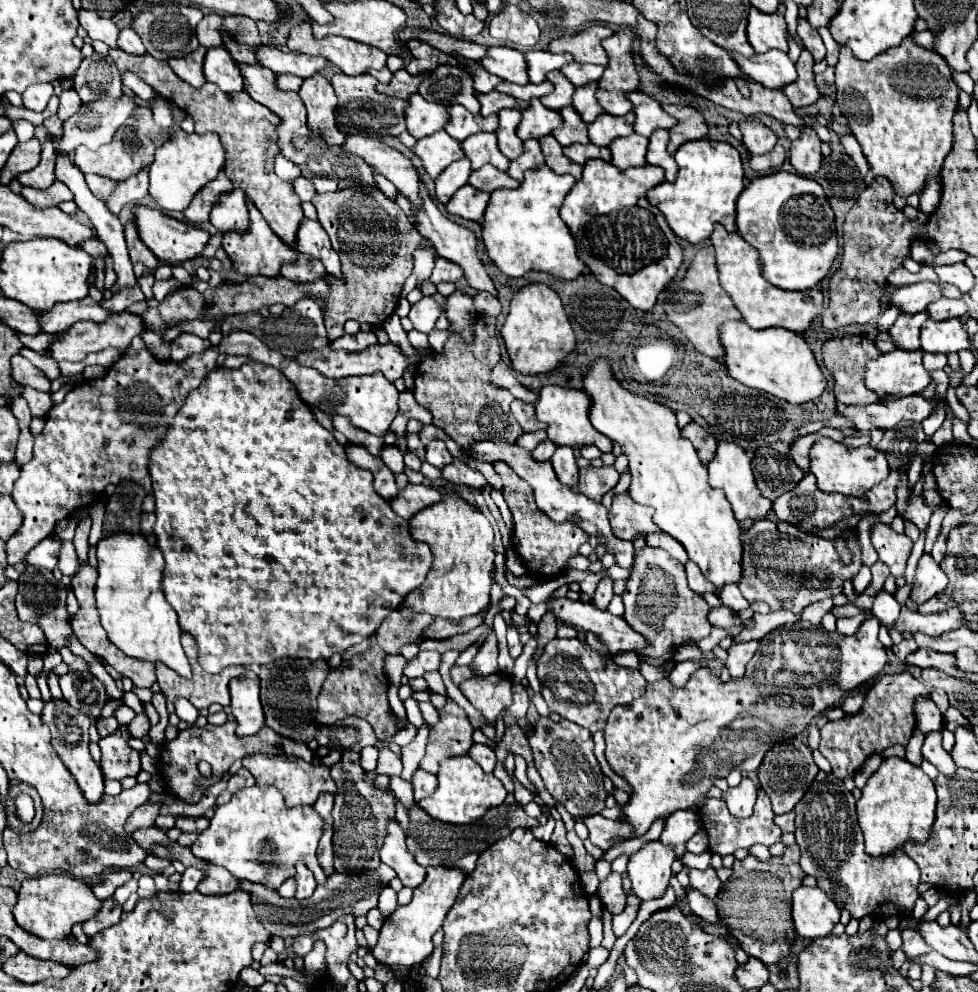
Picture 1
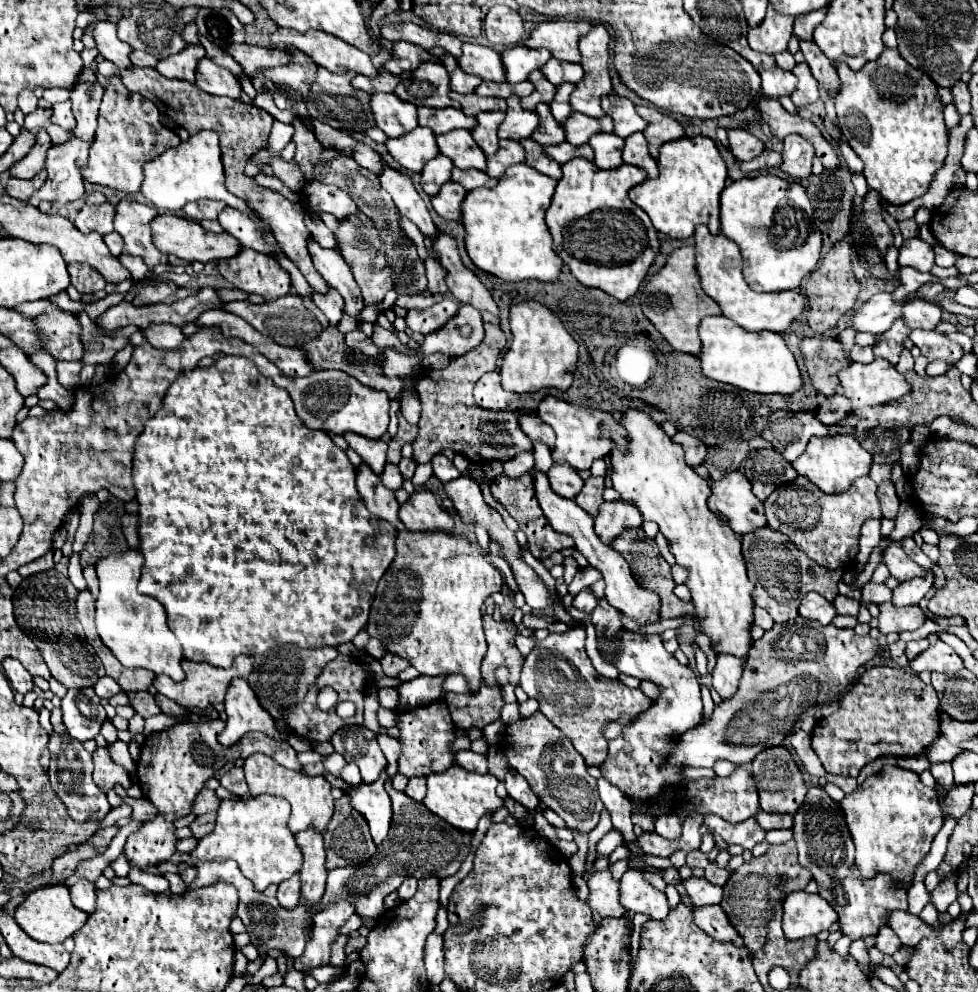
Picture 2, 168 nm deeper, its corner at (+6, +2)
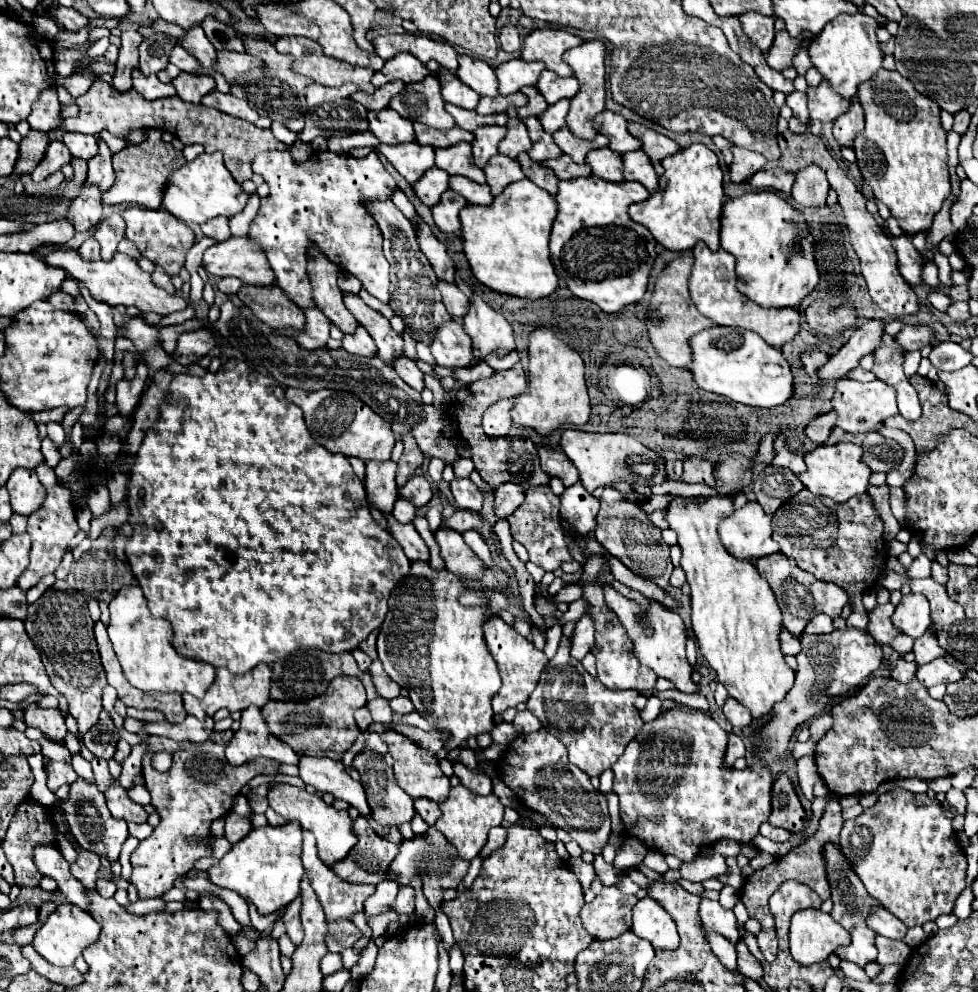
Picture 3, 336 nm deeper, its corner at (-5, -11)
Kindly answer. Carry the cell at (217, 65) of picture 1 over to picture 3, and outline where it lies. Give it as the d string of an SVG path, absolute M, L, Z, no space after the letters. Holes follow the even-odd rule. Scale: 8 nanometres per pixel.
M219 90L207 94L203 100L201 100L203 106L209 106L209 108L215 108L215 110L221 110L229 116L235 116L235 118L241 118L241 120L247 120L251 124L255 124L259 120L259 114L249 108L249 104L241 98L235 98L231 94L221 94Z

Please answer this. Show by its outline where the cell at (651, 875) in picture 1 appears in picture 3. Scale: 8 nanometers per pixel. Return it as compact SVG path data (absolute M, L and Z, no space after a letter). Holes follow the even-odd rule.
M649 896L639 900L633 908L633 926L631 930L651 942L651 946L659 950L675 950L679 948L677 926L671 916Z

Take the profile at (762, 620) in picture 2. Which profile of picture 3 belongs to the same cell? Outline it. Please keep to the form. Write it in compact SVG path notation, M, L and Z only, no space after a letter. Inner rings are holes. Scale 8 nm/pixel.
M785 628L781 632L781 650L789 656L797 656L801 652L801 638L797 636L791 636Z

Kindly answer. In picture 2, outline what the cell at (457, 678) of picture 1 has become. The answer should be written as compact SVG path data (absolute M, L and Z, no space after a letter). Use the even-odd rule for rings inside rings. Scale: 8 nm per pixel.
M436 675L436 677L418 677L414 681L402 683L398 687L400 693L400 709L412 709L412 707L422 707L432 701L438 701L442 697L442 685L446 681L446 675Z

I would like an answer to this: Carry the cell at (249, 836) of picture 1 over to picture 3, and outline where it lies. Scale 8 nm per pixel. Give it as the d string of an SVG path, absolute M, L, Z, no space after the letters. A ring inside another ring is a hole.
M289 822L281 828L253 828L247 838L235 844L231 852L221 858L219 866L207 870L207 876L215 886L233 890L251 902L259 914L271 914L285 908L299 896L299 884L305 874L301 864L301 846L303 836L299 824Z

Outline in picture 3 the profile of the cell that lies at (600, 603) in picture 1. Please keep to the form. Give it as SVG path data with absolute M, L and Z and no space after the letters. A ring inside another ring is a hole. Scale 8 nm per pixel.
M583 616L575 622L573 638L571 638L571 656L575 660L583 660L583 656L591 650L593 644L593 620L591 616Z

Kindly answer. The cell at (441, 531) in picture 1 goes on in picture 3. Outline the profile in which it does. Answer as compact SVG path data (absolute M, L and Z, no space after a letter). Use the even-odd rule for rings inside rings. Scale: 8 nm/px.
M413 562L411 570L405 580L399 582L395 592L389 598L389 612L383 620L381 632L377 636L377 652L379 660L383 664L383 670L389 674L391 680L395 680L401 688L409 690L409 700L413 702L415 710L419 714L433 714L437 718L439 730L449 732L449 740L445 742L445 750L457 748L463 740L469 736L481 736L489 734L493 730L493 708L491 698L501 686L499 670L485 646L483 638L483 618L485 612L497 612L509 608L509 596L503 592L487 590L491 604L487 608L479 606L461 606L457 602L459 594L465 590L461 580L453 576L451 572L435 572L429 570L427 562Z

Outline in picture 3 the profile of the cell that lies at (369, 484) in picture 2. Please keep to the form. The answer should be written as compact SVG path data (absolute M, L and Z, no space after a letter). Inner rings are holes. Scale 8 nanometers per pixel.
M387 516L387 522L391 526L393 538L401 544L405 556L411 562L417 562L417 560L425 560L427 562L429 560L429 548L423 542L423 538L419 536L419 532L415 530L413 524L399 524L393 516Z

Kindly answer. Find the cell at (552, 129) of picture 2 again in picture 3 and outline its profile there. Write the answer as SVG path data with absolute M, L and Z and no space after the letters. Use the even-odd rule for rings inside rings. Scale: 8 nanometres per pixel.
M535 116L527 118L523 124L527 126L529 136L531 136L531 142L533 142L533 148L527 152L531 160L543 162L543 160L547 160L547 158L557 158L557 156L563 154L563 152L557 148L557 144L553 142L551 134L547 134L547 132L541 128L541 124L539 124L539 120L537 120Z

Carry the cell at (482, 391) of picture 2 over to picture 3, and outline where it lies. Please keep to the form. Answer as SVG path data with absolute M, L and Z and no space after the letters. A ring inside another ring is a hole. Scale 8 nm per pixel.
M499 400L495 402L491 408L487 408L485 416L483 416L483 430L487 436L491 438L499 438L499 436L507 436L509 428L513 426L511 422L511 408L513 408L515 400Z

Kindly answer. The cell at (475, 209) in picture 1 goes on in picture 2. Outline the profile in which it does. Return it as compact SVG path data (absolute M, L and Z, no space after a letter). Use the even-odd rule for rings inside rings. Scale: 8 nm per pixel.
M448 181L440 189L440 193L436 197L432 197L432 207L440 217L460 221L462 219L462 203L464 203L466 195L468 195L468 191L460 183Z

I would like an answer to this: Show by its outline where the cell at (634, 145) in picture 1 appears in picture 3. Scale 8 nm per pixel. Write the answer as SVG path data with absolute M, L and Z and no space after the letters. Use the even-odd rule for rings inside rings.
M599 148L591 150L587 154L585 164L591 166L591 174L609 182L621 182L623 180L623 160L621 154L609 150L609 148Z

